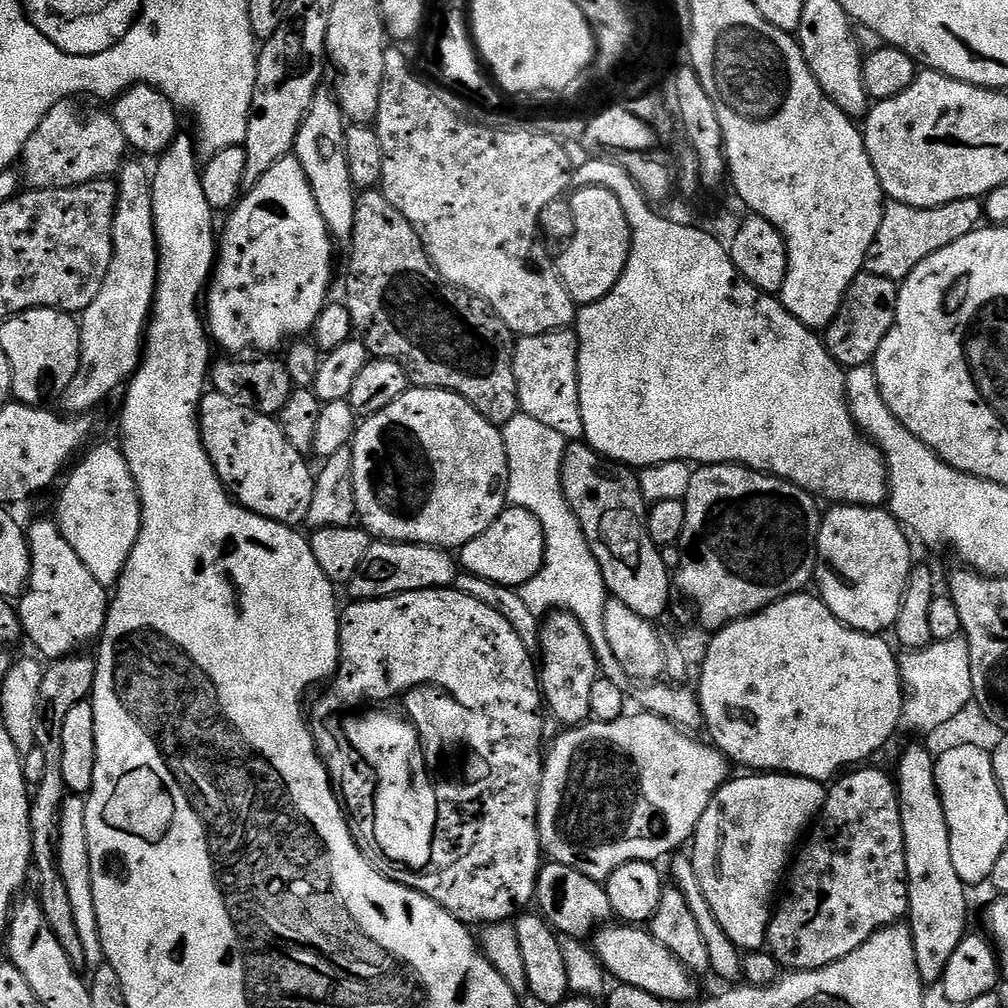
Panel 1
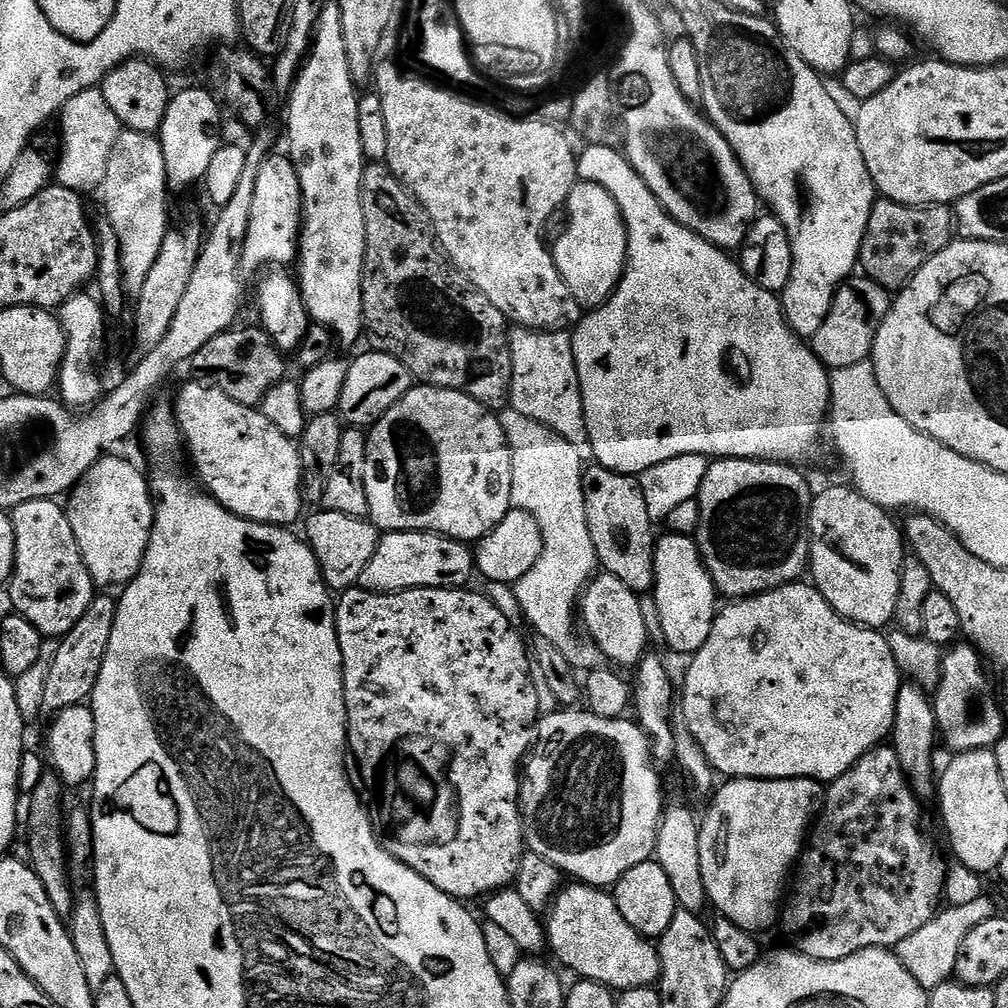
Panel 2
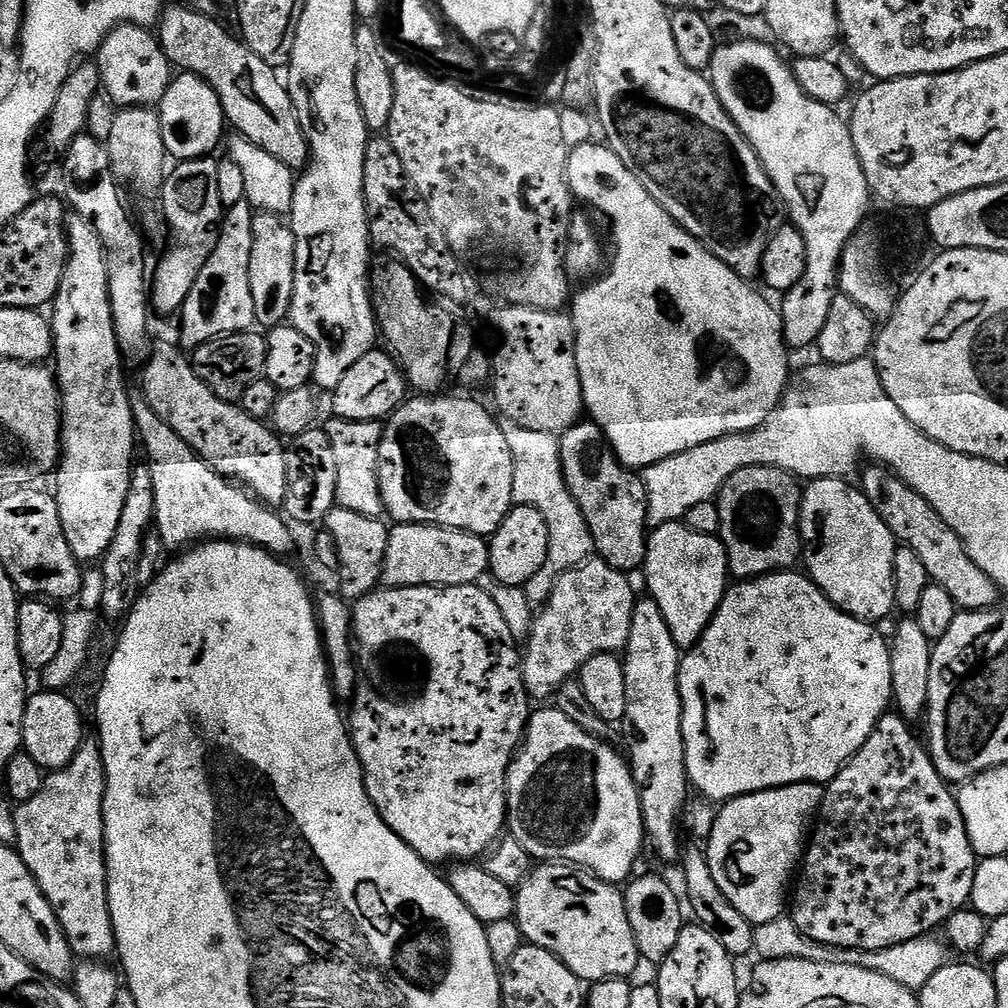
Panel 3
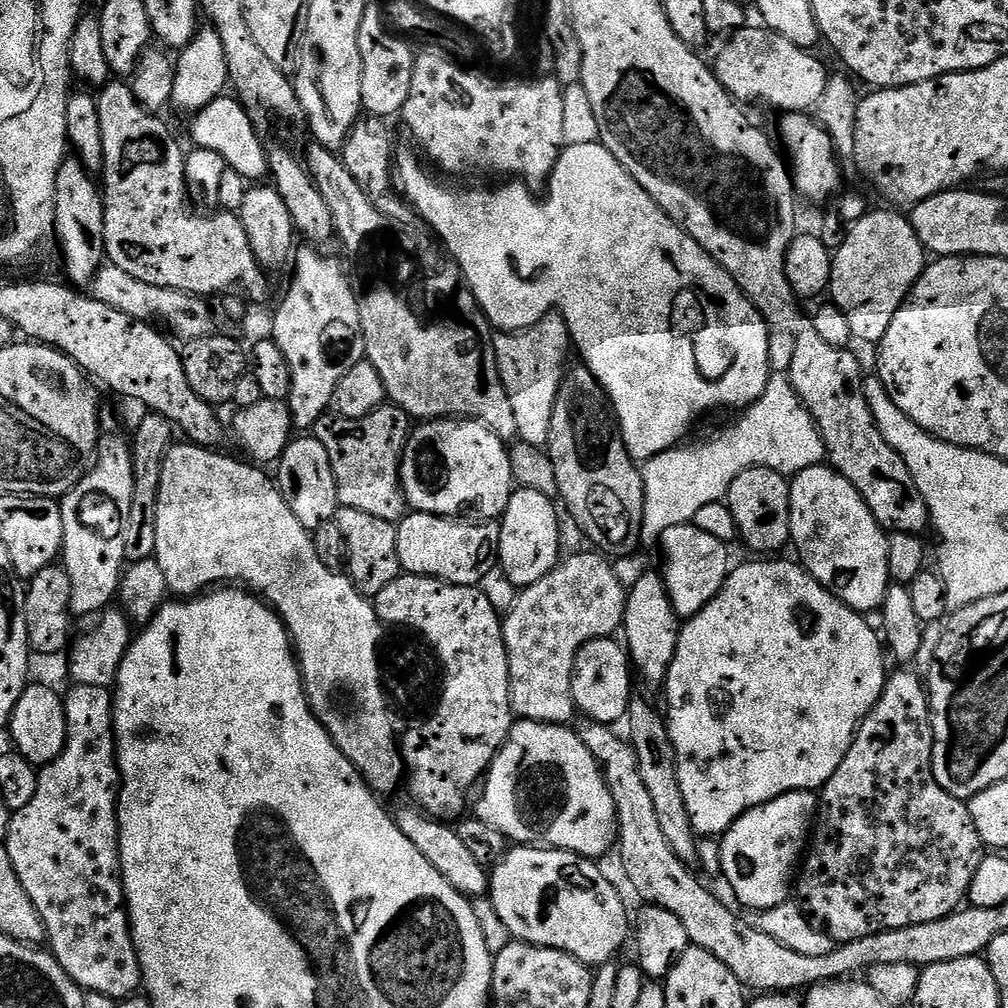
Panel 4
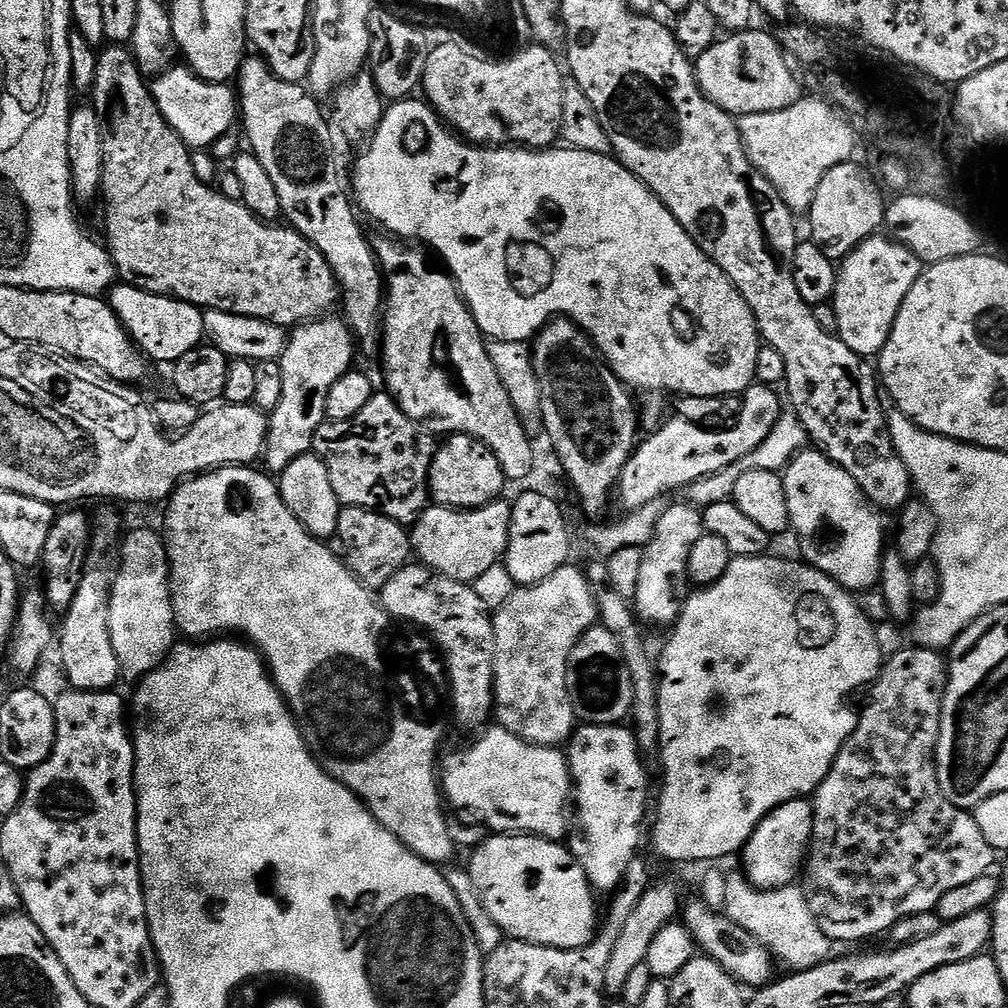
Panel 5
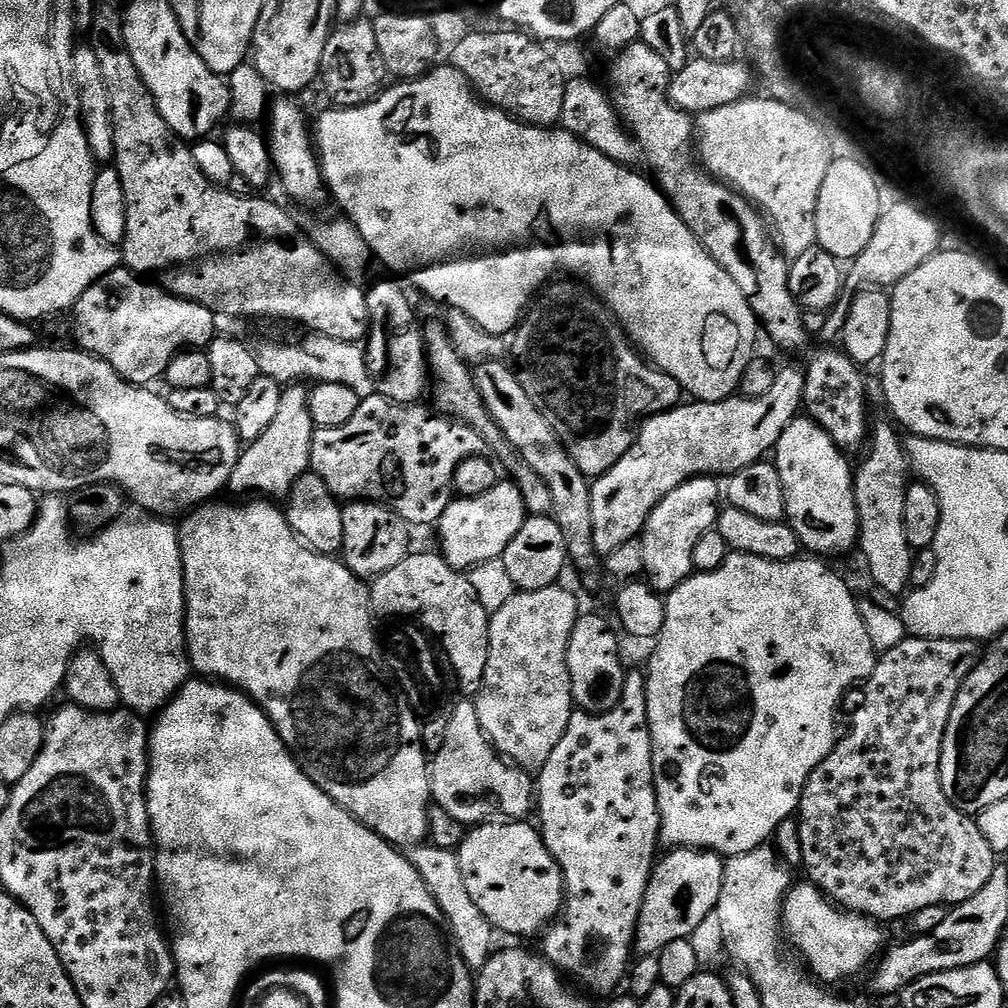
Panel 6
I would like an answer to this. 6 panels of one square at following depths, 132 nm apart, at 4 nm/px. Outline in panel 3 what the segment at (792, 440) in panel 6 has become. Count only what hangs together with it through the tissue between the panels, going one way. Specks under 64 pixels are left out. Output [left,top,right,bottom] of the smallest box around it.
[800,478,898,622]

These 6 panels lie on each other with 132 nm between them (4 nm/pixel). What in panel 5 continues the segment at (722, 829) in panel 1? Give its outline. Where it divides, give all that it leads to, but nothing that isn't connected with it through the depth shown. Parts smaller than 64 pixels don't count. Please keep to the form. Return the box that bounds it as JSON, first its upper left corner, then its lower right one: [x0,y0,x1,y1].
[742,798,814,888]

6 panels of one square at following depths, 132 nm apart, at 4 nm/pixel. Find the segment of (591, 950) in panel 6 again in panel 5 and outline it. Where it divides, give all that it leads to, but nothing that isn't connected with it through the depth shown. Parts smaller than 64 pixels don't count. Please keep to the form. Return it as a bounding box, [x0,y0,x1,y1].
[566,724,650,894]

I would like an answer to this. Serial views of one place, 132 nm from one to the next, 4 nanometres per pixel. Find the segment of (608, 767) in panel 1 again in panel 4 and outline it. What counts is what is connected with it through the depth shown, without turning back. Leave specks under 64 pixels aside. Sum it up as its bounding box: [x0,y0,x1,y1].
[475,719,618,858]

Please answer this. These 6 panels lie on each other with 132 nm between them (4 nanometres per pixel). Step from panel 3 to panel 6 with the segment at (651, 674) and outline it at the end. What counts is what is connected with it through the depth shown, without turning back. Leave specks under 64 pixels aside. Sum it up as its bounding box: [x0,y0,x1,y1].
[639,476,722,594]

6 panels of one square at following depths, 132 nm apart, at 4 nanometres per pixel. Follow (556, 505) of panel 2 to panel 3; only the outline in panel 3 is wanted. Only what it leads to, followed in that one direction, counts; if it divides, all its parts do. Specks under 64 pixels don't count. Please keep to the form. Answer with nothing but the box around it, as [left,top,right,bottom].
[500,419,594,606]

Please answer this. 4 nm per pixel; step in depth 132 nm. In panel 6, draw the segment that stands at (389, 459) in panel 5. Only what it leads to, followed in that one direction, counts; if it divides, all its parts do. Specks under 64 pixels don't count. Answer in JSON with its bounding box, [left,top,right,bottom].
[311,394,489,526]

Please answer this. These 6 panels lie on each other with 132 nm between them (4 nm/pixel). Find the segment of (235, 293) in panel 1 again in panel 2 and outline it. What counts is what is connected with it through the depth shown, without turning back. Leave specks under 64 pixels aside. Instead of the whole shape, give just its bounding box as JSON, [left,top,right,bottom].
[240,155,302,273]

